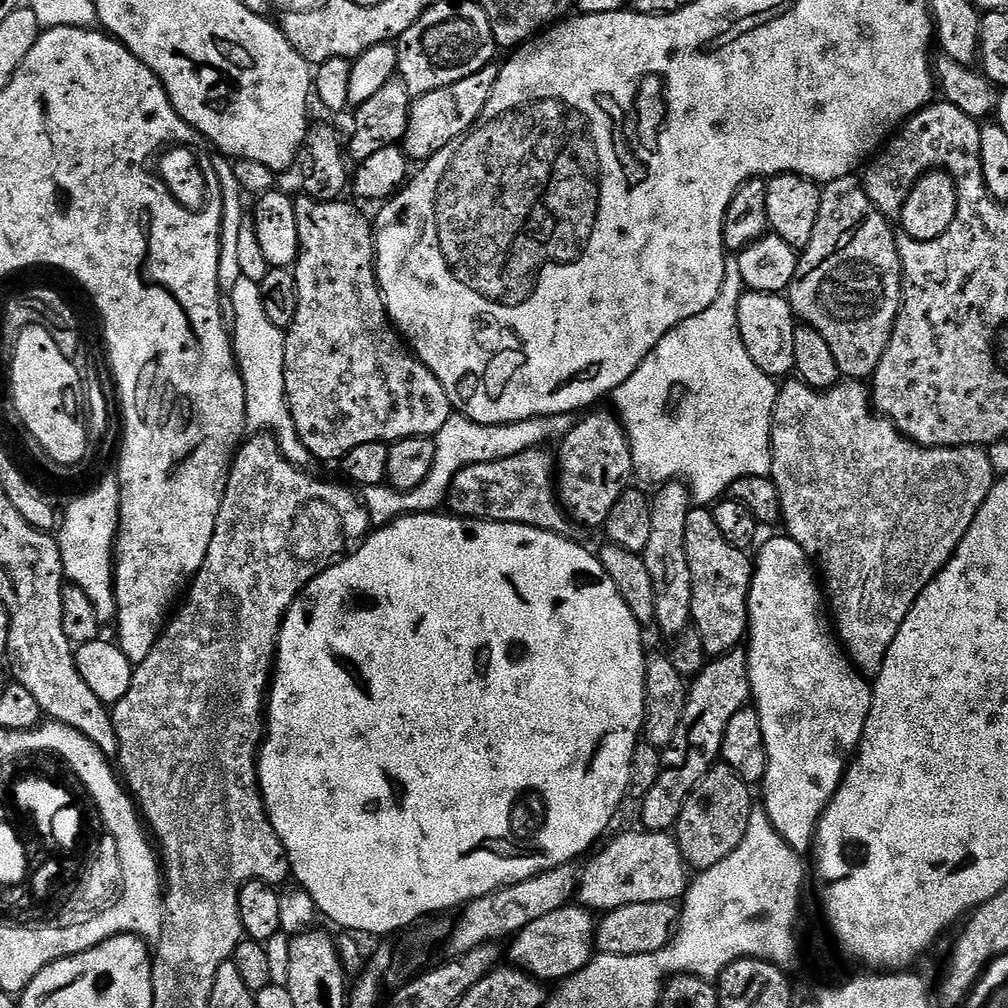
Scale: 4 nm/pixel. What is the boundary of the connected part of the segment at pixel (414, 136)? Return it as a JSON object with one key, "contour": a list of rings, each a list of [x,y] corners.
{"contour":[[[493,62],[478,70],[478,74],[462,78],[462,82],[454,82],[450,86],[442,86],[442,90],[430,90],[430,94],[415,97],[402,141],[409,161],[429,160],[434,154],[438,154],[438,150],[469,132],[476,125],[476,119],[482,114],[482,110],[486,110],[486,102],[490,102],[490,94],[494,90],[494,82],[498,82],[499,73],[500,64]]]}

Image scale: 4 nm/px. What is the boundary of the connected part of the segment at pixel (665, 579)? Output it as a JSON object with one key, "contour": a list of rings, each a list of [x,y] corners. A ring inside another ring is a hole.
{"contour":[[[669,480],[667,484],[655,489],[656,497],[651,497],[652,513],[650,514],[650,542],[646,542],[646,550],[642,553],[646,562],[646,570],[650,570],[650,582],[654,582],[654,610],[656,611],[655,627],[667,638],[681,636],[689,631],[692,624],[692,579],[690,578],[690,562],[686,562],[686,518],[694,507],[692,491],[688,485]]]}

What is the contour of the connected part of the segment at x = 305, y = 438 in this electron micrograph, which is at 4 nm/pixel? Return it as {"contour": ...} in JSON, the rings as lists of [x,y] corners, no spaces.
{"contour":[[[303,194],[295,197],[296,217],[298,218],[298,238],[300,239],[300,257],[294,265],[294,275],[298,286],[298,314],[294,314],[294,322],[286,329],[284,345],[286,346],[286,398],[290,406],[290,414],[294,418],[294,426],[298,430],[298,438],[306,446],[309,457],[320,460],[343,461],[344,456],[354,446],[366,446],[366,442],[395,442],[414,438],[415,436],[435,437],[442,426],[452,415],[454,409],[450,398],[446,398],[446,390],[442,390],[442,382],[434,378],[434,374],[421,360],[406,347],[405,341],[396,331],[391,320],[388,319],[388,311],[384,305],[384,296],[380,292],[380,283],[376,277],[376,238],[374,235],[374,224],[355,208],[357,205],[344,204],[340,200],[313,200],[310,196]]]}

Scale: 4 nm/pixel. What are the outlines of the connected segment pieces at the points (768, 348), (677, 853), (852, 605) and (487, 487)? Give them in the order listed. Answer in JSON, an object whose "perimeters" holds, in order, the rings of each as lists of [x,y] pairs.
{"perimeters":[[[[745,291],[738,302],[738,330],[746,346],[746,354],[754,358],[754,366],[773,378],[788,378],[794,372],[794,334],[798,327],[792,307],[783,295],[775,292]]],[[[639,831],[624,832],[621,836],[614,837],[600,853],[597,851],[591,857],[593,860],[585,866],[584,872],[582,868],[578,876],[578,900],[583,907],[593,913],[603,914],[622,906],[634,906],[638,902],[666,902],[670,904],[679,901],[687,892],[690,883],[690,869],[684,863],[682,850],[678,846],[675,835],[668,832]]],[[[792,378],[785,384],[788,385],[785,388],[783,385],[777,391],[776,405],[772,411],[772,474],[770,477],[778,486],[778,494],[782,502],[782,524],[783,527],[788,527],[785,528],[787,535],[791,536],[794,542],[798,542],[798,546],[802,546],[802,550],[822,577],[827,599],[828,596],[832,599],[831,615],[834,617],[834,632],[849,661],[856,665],[861,676],[874,678],[880,672],[890,642],[894,642],[894,634],[898,634],[906,614],[910,614],[910,606],[914,606],[918,594],[922,594],[924,587],[943,570],[948,559],[955,554],[957,546],[962,542],[966,530],[970,530],[982,502],[986,502],[992,485],[996,483],[998,477],[996,471],[990,466],[990,458],[984,448],[924,448],[921,444],[915,444],[913,440],[907,440],[891,420],[881,416],[872,407],[870,388],[867,383],[841,382],[832,388],[812,388],[809,384],[802,383],[799,378]]],[[[543,447],[531,448],[522,454],[514,454],[514,458],[502,458],[494,462],[482,462],[474,466],[466,466],[454,478],[448,490],[446,508],[451,515],[466,520],[497,520],[507,524],[525,524],[538,530],[557,532],[560,536],[568,536],[574,525],[560,502],[557,485],[554,483],[554,460],[544,453]]]]}

